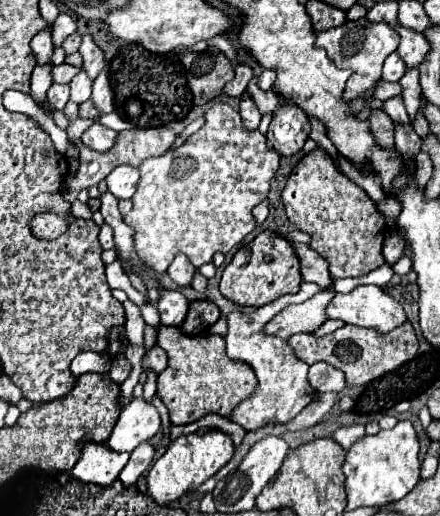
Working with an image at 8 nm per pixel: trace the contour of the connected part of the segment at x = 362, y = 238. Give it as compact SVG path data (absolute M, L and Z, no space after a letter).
M323 149L311 151L295 165L281 199L289 221L313 237L309 247L329 261L333 279L361 277L383 265L383 215L369 195L339 171Z

